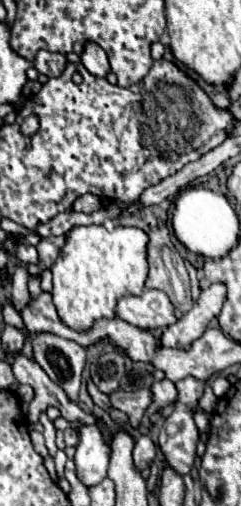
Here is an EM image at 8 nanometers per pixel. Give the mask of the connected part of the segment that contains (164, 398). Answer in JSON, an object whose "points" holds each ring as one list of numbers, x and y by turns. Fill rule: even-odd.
{"points":[[161,380,161,382,155,382,155,384,151,386,151,394,153,394,151,406,147,406,147,410,145,410,145,414,143,414,142,424,148,423,151,414,161,412,161,410,165,410,169,404,175,402,175,398,177,398,177,388,175,388,175,384,173,384,171,380]]}

